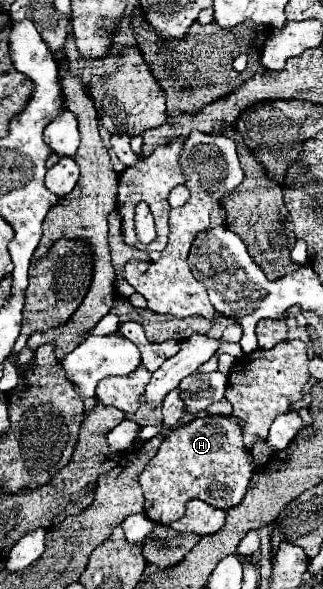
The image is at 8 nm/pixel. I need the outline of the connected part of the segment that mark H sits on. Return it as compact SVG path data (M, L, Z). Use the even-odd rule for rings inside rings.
M208 415L202 419L194 419L192 423L178 429L172 429L164 437L154 459L140 473L140 485L146 497L146 515L136 513L122 523L128 543L146 543L148 535L154 529L154 523L170 525L172 521L184 517L186 503L190 499L200 499L220 509L230 509L238 505L248 491L252 473L265 470L266 466L254 465L252 455L242 443L242 429L232 423L230 417Z

